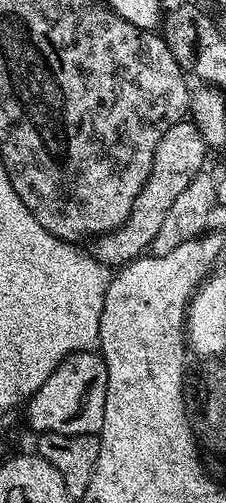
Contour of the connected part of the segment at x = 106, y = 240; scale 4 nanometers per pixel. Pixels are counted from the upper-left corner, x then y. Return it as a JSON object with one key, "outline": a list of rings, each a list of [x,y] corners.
{"outline":[[[185,120],[171,126],[166,136],[158,140],[150,176],[142,192],[138,192],[134,200],[132,215],[118,229],[110,231],[109,234],[99,235],[91,243],[93,244],[90,247],[92,257],[113,268],[127,266],[129,262],[141,257],[151,247],[154,236],[158,236],[158,228],[162,220],[166,220],[166,212],[170,212],[170,204],[174,204],[174,200],[178,200],[186,184],[190,184],[190,180],[194,180],[196,175],[205,169],[204,157],[208,153],[210,153],[209,147],[200,134],[200,127],[195,122]]]}

